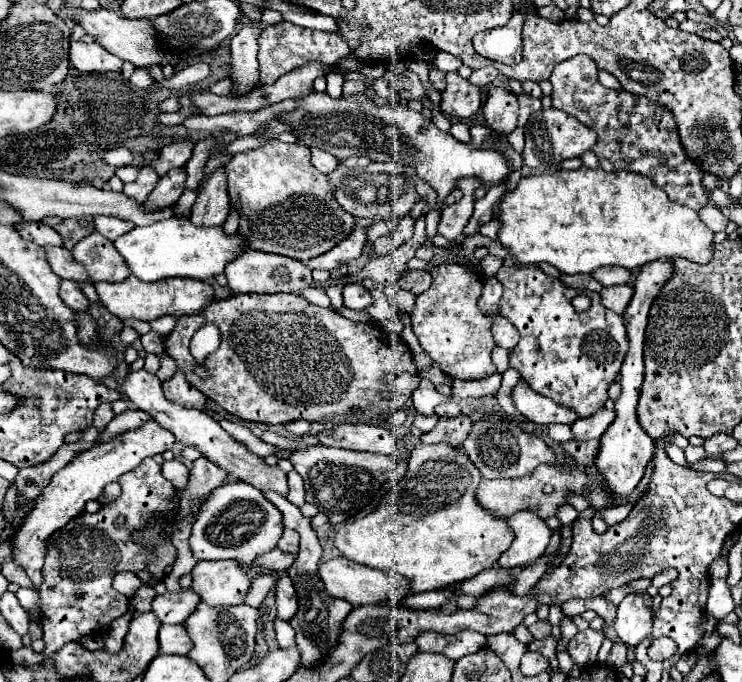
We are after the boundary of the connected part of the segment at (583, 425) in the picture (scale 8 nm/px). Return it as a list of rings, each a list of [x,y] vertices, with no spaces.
[[[599,410],[589,418],[581,418],[575,420],[575,424],[571,424],[575,440],[591,440],[591,438],[601,438],[603,432],[609,428],[609,424],[615,420],[615,410]]]

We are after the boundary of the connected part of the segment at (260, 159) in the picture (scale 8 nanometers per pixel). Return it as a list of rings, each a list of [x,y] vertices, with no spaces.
[[[267,140],[267,144],[259,146],[257,150],[247,150],[247,152],[241,152],[241,154],[235,154],[227,166],[227,180],[229,180],[229,198],[231,202],[235,204],[237,212],[241,214],[239,218],[239,234],[243,234],[249,242],[249,248],[251,250],[261,250],[261,252],[273,252],[273,254],[281,254],[281,256],[289,256],[289,258],[295,258],[295,260],[309,260],[309,258],[315,258],[315,256],[321,256],[325,254],[327,250],[331,250],[333,246],[337,246],[341,240],[345,240],[353,228],[355,228],[355,216],[347,214],[335,200],[335,186],[329,182],[329,178],[325,174],[321,174],[313,164],[311,164],[311,152],[309,148],[301,146],[301,144],[285,144],[285,142],[279,142],[279,140]]]

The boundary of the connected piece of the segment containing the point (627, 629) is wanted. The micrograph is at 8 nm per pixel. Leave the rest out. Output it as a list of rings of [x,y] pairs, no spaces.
[[[629,594],[619,604],[613,628],[625,646],[637,646],[653,628],[653,612],[643,604],[641,596]]]

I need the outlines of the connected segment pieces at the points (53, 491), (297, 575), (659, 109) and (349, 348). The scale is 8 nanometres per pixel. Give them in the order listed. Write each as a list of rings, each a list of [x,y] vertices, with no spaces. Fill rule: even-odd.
[[[147,422],[139,430],[127,432],[125,436],[117,436],[115,440],[111,440],[107,444],[101,444],[97,448],[91,448],[91,450],[75,456],[75,460],[71,460],[71,464],[61,468],[51,478],[51,482],[43,488],[43,494],[39,494],[31,512],[23,518],[17,534],[13,536],[15,564],[21,566],[25,570],[25,574],[31,578],[31,582],[35,582],[35,586],[39,588],[43,582],[41,568],[43,568],[43,560],[47,554],[45,542],[49,540],[49,536],[53,532],[57,532],[59,528],[63,528],[63,524],[67,524],[71,518],[81,514],[87,500],[97,500],[109,482],[117,482],[117,478],[121,474],[137,468],[139,462],[145,460],[147,456],[155,456],[165,450],[171,450],[173,444],[175,444],[175,436],[169,430],[161,428],[155,422]]]
[[[263,492],[263,496],[267,500],[271,500],[283,514],[283,526],[285,528],[293,528],[299,532],[301,542],[299,542],[299,554],[295,564],[287,570],[289,578],[293,580],[293,586],[297,590],[297,600],[299,600],[299,610],[297,614],[289,620],[291,626],[297,632],[297,648],[301,650],[301,664],[303,666],[315,666],[319,664],[329,650],[337,644],[339,632],[341,632],[341,624],[345,620],[345,616],[353,610],[353,606],[347,600],[339,600],[333,596],[327,596],[327,592],[323,592],[323,582],[319,580],[319,562],[321,562],[321,546],[317,542],[315,530],[311,528],[309,518],[305,518],[297,506],[293,506],[287,498],[275,494],[275,492]]]
[[[579,54],[575,58],[559,62],[549,82],[553,84],[553,106],[573,114],[577,120],[597,130],[599,140],[593,146],[593,152],[599,158],[599,166],[607,172],[627,170],[649,176],[661,190],[669,194],[671,200],[693,210],[709,206],[709,190],[701,182],[705,172],[699,170],[699,164],[687,160],[683,144],[679,144],[675,118],[671,116],[671,112],[661,104],[651,104],[651,100],[643,96],[605,88],[597,80],[597,72],[597,64],[589,56]]]
[[[237,294],[225,300],[213,300],[201,314],[177,318],[177,326],[165,336],[163,344],[165,352],[177,362],[177,368],[187,376],[191,386],[211,398],[225,412],[255,424],[285,424],[291,420],[305,420],[315,424],[347,420],[349,416],[357,422],[373,422],[373,418],[377,418],[387,408],[391,410],[403,406],[419,386],[417,368],[413,364],[409,346],[401,340],[401,336],[395,336],[375,324],[351,322],[331,308],[309,304],[299,294]],[[205,324],[219,326],[221,344],[205,358],[205,366],[213,376],[201,380],[193,374],[195,358],[189,352],[189,342],[191,336]],[[387,372],[397,376],[397,404],[377,398],[377,392],[385,388],[383,376]]]

